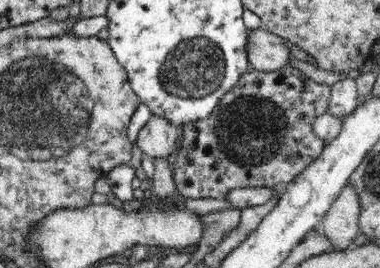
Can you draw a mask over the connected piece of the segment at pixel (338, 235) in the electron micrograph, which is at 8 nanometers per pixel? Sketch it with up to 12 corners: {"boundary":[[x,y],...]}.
{"boundary":[[349,183],[323,216],[336,251],[359,234],[360,200]]}

